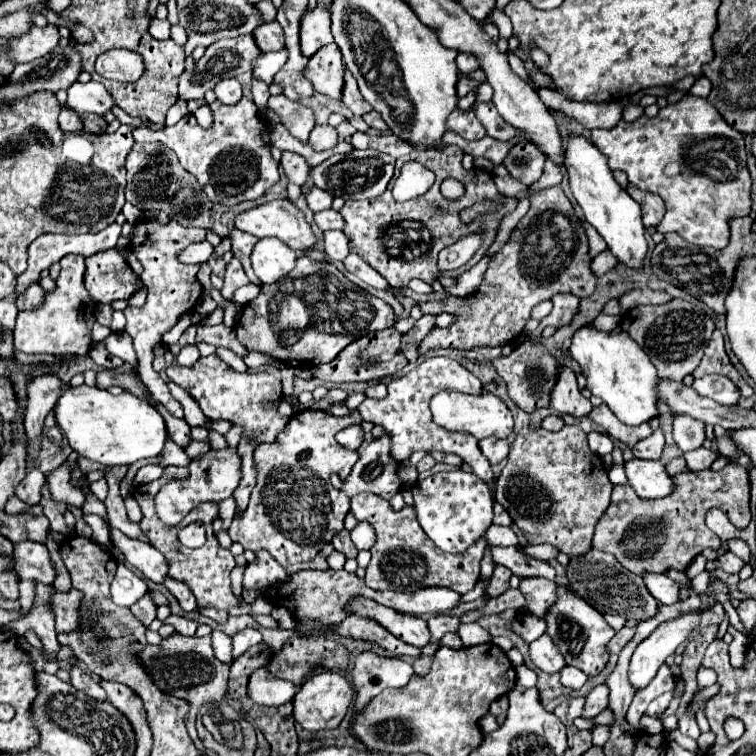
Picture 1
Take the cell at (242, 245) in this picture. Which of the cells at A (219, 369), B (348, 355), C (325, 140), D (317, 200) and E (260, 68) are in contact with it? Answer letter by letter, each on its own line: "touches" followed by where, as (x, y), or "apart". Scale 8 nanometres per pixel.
A: apart
B: apart
C: apart
D: apart
E: apart

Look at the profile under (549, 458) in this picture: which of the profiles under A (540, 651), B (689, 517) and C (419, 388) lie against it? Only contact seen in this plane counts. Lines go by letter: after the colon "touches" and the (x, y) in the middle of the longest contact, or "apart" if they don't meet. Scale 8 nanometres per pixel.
A: apart
B: touches (601, 516)
C: touches (495, 486)

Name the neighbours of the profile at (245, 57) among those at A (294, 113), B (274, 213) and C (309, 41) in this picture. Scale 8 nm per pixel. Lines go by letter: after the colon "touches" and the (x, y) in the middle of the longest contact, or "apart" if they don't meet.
A: apart
B: apart
C: apart

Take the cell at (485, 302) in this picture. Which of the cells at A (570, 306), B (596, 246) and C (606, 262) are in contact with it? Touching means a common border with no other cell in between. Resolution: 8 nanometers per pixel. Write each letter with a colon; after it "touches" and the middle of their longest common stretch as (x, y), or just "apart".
A: touches (566, 291)
B: touches (587, 240)
C: touches (590, 269)

